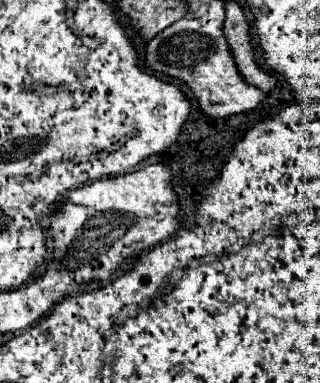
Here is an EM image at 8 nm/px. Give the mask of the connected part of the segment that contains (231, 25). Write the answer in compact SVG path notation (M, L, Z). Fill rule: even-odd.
M236 1L226 3L224 37L228 37L228 45L232 49L236 69L240 69L240 75L244 77L244 81L248 81L248 85L256 85L256 89L264 89L264 93L272 91L276 85L276 79L256 65L254 51L250 45L248 23Z

